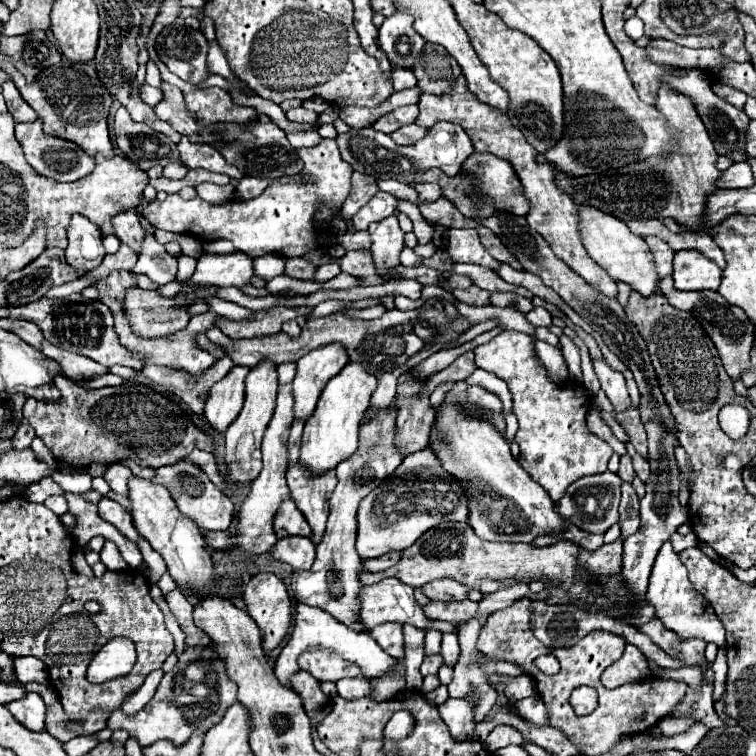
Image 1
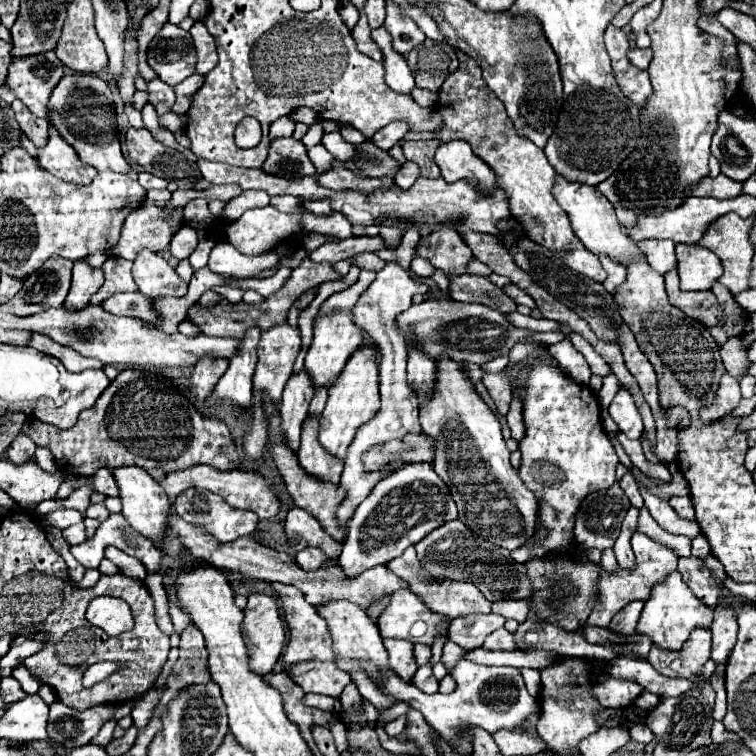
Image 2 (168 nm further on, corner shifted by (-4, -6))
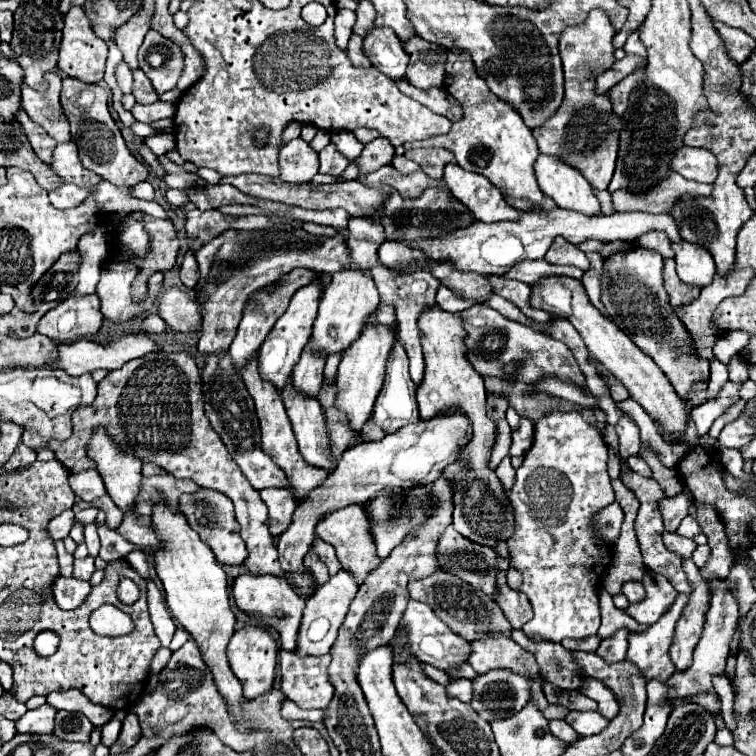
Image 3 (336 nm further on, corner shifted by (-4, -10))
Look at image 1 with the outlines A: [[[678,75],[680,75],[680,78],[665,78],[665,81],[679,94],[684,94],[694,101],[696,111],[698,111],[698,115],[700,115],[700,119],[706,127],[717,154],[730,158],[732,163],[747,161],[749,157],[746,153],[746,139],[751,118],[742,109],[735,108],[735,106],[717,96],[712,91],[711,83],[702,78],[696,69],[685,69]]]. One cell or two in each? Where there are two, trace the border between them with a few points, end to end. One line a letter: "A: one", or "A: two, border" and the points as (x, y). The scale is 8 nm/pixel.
A: one

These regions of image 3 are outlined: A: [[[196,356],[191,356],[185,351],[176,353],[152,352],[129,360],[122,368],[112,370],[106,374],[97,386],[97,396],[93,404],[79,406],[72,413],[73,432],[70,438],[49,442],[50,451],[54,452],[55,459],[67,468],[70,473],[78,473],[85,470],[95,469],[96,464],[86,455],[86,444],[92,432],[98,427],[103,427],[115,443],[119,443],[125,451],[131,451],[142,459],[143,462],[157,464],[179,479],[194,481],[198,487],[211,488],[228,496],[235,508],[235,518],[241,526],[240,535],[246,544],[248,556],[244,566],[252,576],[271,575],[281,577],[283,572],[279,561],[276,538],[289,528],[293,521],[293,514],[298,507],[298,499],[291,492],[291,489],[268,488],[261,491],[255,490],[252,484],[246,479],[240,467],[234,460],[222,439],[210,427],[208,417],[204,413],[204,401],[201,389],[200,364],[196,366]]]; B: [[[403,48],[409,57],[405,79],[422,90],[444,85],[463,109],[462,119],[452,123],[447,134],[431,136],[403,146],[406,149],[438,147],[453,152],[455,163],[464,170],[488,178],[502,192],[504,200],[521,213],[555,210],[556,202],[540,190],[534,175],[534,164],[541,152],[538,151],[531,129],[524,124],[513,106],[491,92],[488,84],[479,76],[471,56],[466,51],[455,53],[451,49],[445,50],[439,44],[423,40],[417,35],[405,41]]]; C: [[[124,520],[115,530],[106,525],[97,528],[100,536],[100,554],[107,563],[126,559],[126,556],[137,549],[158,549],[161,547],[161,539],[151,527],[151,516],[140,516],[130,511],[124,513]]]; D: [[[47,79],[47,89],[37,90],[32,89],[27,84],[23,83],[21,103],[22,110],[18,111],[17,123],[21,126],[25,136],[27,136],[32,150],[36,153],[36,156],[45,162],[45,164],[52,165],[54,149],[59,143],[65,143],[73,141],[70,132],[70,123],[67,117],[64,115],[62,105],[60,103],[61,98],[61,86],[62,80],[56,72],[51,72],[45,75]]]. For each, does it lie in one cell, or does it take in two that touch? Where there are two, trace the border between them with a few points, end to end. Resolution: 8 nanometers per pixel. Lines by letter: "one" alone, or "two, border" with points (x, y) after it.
A: two, border (259, 491), (258, 494), (266, 506), (269, 532), (275, 538)
B: two, border (446, 50), (443, 63), (443, 84)
C: two, border (115, 530), (126, 539), (136, 547)
D: two, border (23, 108), (40, 126), (58, 143)

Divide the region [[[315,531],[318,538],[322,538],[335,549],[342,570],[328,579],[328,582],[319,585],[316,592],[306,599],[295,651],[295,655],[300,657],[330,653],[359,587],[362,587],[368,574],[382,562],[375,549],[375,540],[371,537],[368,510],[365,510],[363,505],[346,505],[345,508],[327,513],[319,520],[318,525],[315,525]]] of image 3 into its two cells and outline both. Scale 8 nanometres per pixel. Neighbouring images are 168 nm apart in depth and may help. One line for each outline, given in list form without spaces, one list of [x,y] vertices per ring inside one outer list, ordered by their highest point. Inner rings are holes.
[[[346,505],[345,508],[335,509],[335,512],[327,513],[319,520],[318,525],[315,525],[315,531],[318,538],[322,538],[324,542],[335,549],[342,569],[346,569],[348,573],[353,573],[358,587],[362,587],[368,574],[373,569],[378,568],[382,562],[375,549],[375,540],[371,537],[368,510],[365,510],[363,505]]]
[[[342,569],[338,574],[328,579],[328,582],[319,585],[316,592],[306,599],[298,630],[295,655],[300,657],[323,656],[330,653],[330,648],[336,640],[340,626],[346,619],[350,604],[354,600],[358,589],[357,580],[353,573],[346,572],[346,569]]]

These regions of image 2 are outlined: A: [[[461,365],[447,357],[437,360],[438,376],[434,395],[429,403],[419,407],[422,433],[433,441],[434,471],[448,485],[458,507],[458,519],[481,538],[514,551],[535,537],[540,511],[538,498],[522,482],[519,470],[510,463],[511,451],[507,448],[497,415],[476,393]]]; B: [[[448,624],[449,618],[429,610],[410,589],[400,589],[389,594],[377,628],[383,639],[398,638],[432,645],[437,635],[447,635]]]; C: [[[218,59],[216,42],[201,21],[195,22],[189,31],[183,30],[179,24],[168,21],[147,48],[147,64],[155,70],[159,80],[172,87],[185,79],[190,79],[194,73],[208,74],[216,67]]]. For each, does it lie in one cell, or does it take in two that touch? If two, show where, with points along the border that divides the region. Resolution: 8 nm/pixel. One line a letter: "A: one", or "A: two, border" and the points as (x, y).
A: one
B: one
C: two, border (189, 31), (196, 50), (196, 72)

